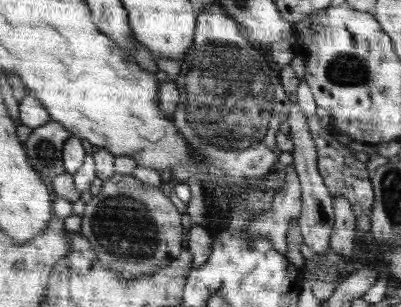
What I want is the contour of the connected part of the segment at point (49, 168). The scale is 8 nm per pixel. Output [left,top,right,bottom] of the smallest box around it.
[26,118,73,184]

